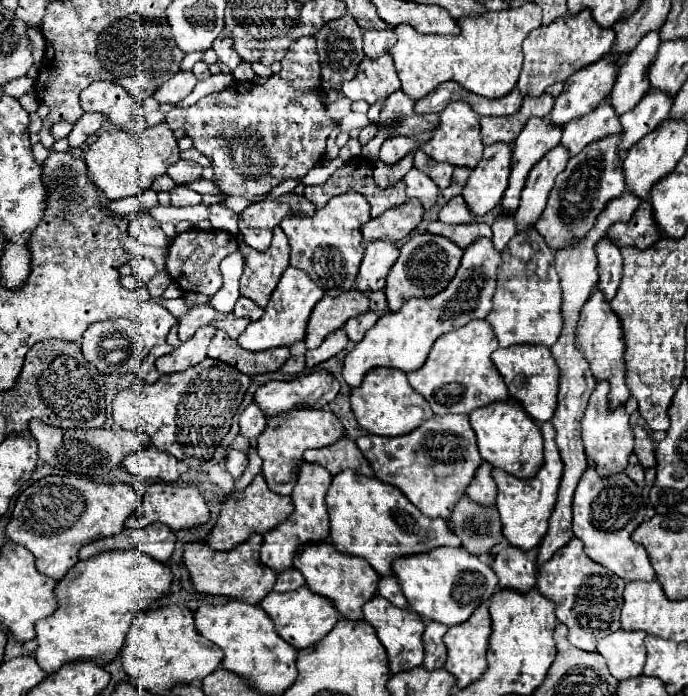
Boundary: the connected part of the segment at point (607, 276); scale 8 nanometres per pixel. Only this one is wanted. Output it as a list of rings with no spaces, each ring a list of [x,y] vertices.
[[[602,238],[596,244],[596,258],[598,258],[598,290],[604,294],[604,300],[612,300],[618,284],[622,280],[622,256],[620,250],[614,248],[608,238]]]

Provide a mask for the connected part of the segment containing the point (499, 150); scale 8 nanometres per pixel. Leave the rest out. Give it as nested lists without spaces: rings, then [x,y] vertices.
[[[494,144],[484,148],[484,156],[472,170],[462,196],[474,216],[484,216],[500,206],[502,194],[508,188],[508,156],[510,144]]]

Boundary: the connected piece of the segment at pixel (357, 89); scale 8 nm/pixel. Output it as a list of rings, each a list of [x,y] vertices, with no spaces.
[[[382,56],[380,60],[364,58],[358,76],[342,84],[342,92],[350,100],[366,100],[368,104],[376,104],[396,90],[400,90],[400,80],[390,56]]]

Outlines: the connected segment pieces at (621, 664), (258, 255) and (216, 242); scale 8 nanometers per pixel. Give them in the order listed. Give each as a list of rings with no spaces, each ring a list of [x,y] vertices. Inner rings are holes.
[[[618,630],[600,640],[598,654],[604,656],[608,670],[616,680],[626,680],[642,674],[642,666],[646,662],[644,638],[644,632]]]
[[[274,228],[272,244],[266,252],[250,250],[244,242],[240,242],[240,250],[246,254],[246,270],[240,278],[240,294],[256,302],[256,306],[266,308],[280,276],[288,268],[288,238],[282,228]]]
[[[188,230],[184,234],[178,234],[174,242],[168,248],[168,270],[172,280],[184,290],[184,292],[200,292],[206,296],[214,296],[222,288],[222,274],[220,274],[220,262],[226,258],[226,254],[232,254],[238,250],[236,236],[222,232],[222,230]]]

